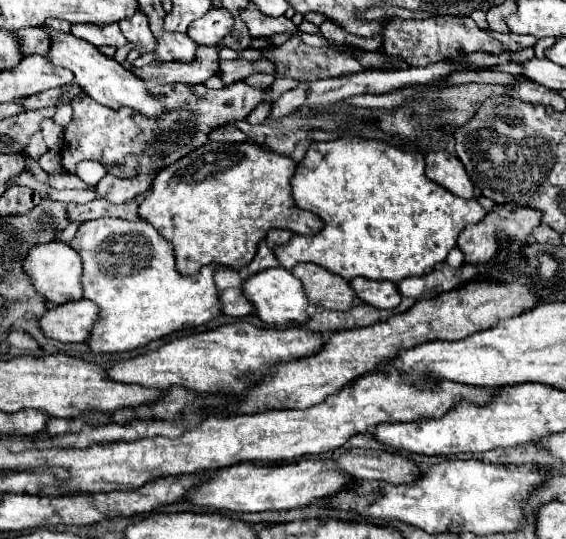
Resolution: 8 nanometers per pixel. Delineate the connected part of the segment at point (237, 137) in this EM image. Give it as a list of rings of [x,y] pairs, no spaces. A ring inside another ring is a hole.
[[[223,125],[209,133],[209,141],[245,141],[247,137],[235,125]]]

